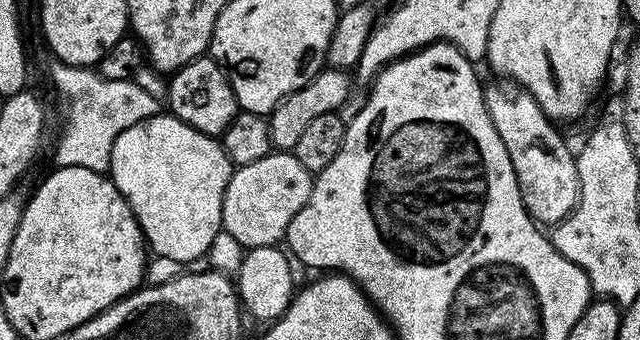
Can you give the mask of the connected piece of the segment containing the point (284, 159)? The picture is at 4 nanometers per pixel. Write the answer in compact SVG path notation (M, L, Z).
M271 153L263 157L263 161L255 161L255 165L238 167L232 177L223 197L223 209L221 210L222 228L235 237L235 241L241 243L245 249L259 246L274 246L280 244L287 233L287 225L291 225L291 217L307 205L311 197L314 176L291 153Z

